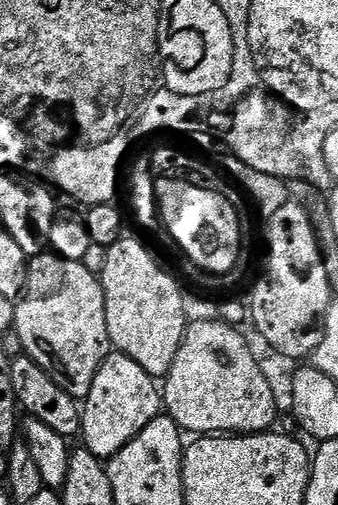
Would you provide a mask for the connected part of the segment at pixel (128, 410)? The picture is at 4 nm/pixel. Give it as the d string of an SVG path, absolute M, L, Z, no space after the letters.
M109 352L98 375L94 375L90 395L82 401L80 431L83 448L98 458L110 459L161 413L162 389L157 378L142 371L142 367L126 354Z

